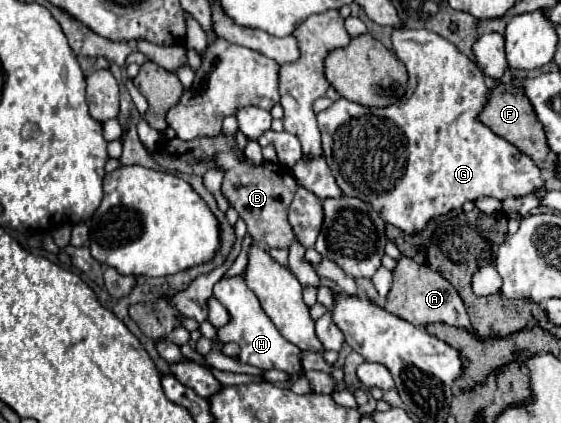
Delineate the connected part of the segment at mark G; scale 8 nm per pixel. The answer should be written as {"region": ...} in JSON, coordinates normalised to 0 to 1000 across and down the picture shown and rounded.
{"region":[[[709,69],[699,83],[699,106],[706,135],[727,144],[727,210],[709,243],[692,253],[649,253],[606,229],[592,253],[567,267],[574,357],[610,456],[667,485],[688,527],[738,556],[749,551],[770,513],[816,494],[831,475],[848,475],[863,461],[881,470],[934,466],[970,442],[966,404],[941,366],[848,286],[859,248],[866,248],[873,206],[845,144],[824,130],[813,106],[759,69]]]}

